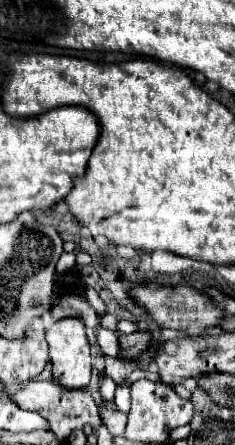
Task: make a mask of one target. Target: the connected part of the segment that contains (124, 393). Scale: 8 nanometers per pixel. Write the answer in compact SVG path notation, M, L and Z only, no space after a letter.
M117 387L117 391L115 391L115 407L127 415L127 411L131 409L129 387Z

